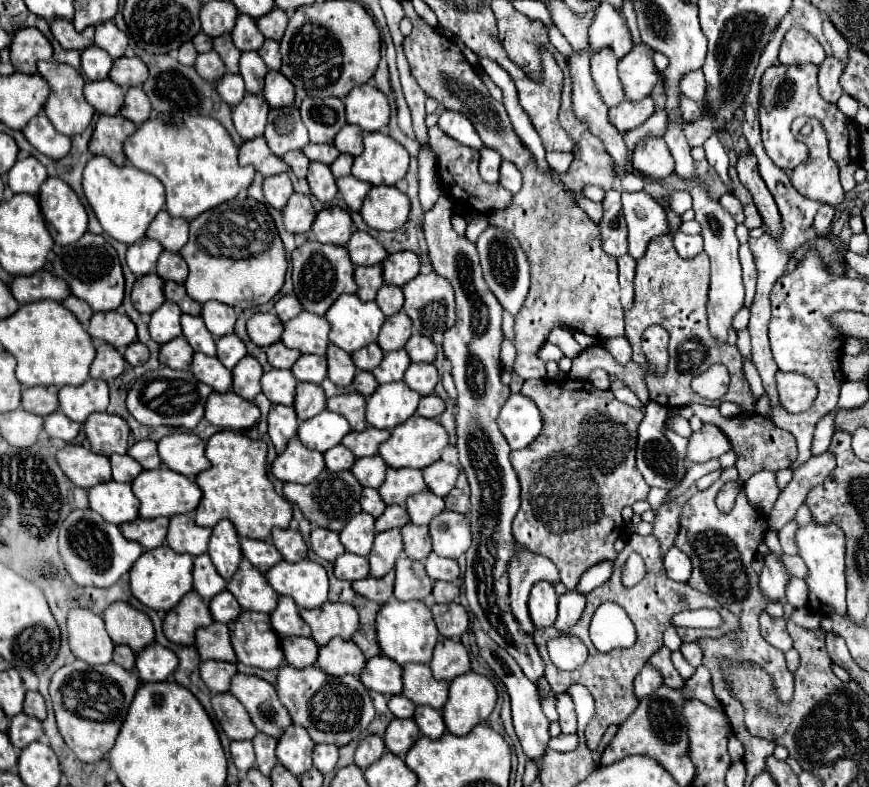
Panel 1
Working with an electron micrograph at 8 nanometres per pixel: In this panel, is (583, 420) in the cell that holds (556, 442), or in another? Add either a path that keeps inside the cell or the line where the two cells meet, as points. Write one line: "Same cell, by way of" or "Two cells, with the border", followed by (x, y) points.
Same cell, by way of (569, 432)

